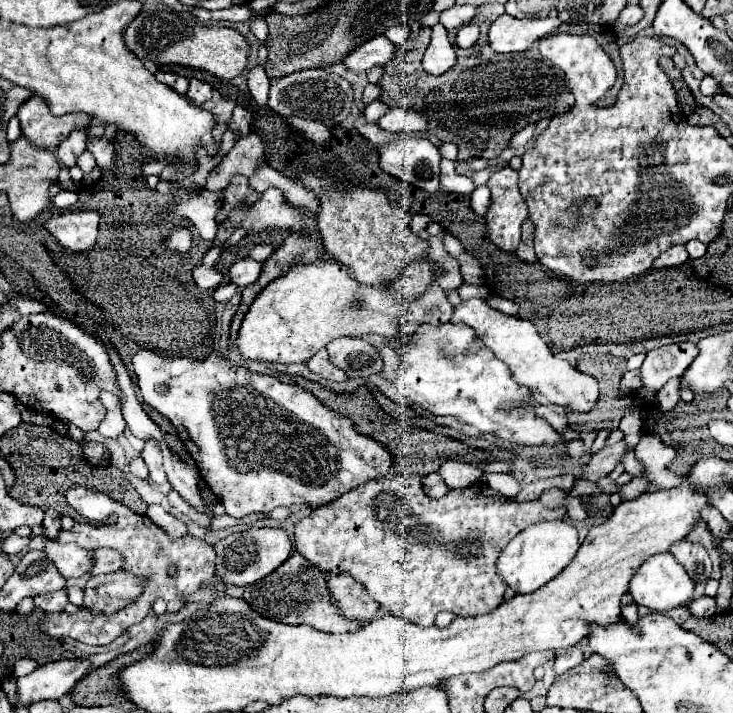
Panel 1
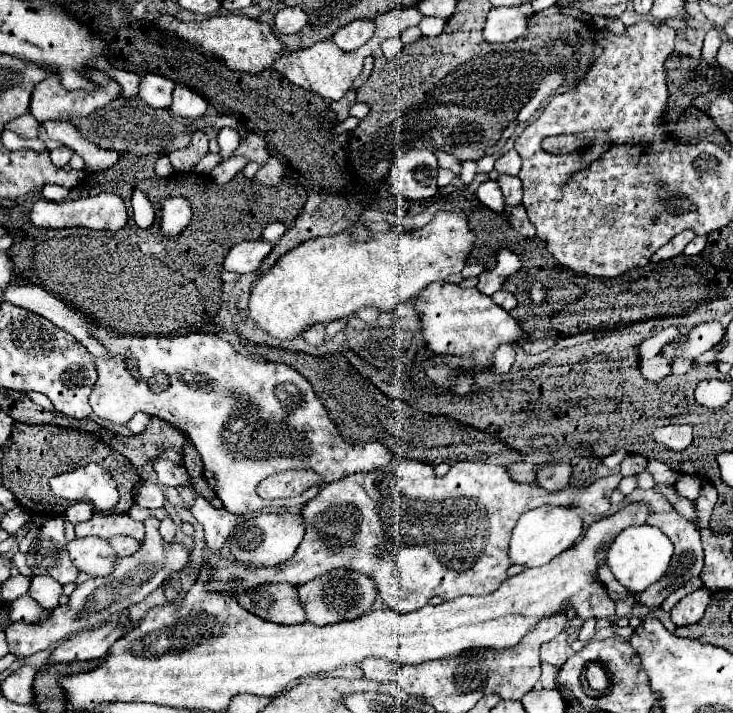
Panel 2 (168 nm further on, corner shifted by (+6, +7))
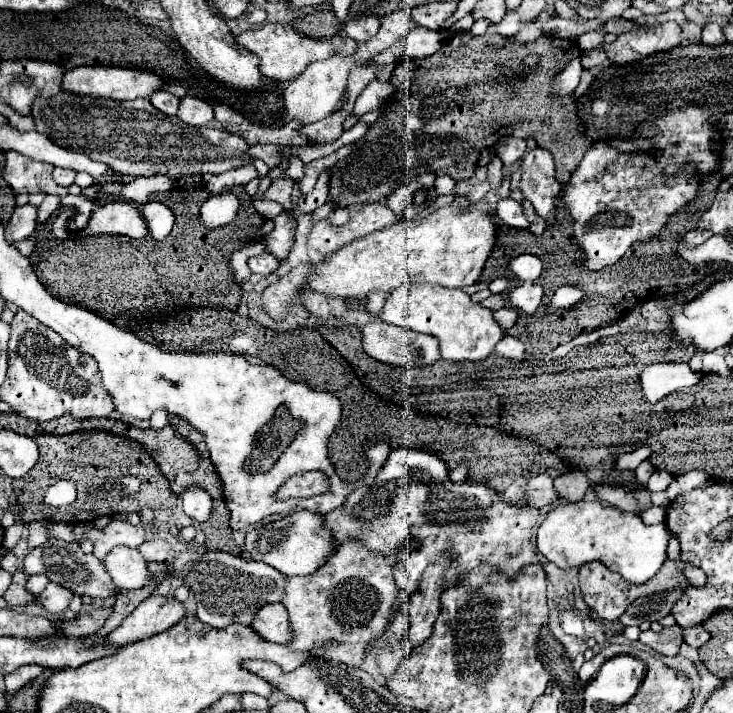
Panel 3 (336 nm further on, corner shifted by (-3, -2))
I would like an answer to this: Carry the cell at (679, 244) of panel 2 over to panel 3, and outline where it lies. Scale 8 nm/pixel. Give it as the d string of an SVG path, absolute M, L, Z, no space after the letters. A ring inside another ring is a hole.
M694 229L694 231L688 231L684 235L684 243L688 245L700 245L704 241L708 241L712 237L712 231L702 231L702 229Z

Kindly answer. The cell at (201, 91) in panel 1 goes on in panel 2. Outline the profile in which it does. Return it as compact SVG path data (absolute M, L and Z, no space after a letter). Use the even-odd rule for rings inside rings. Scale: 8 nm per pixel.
M177 84L173 90L173 104L171 110L175 116L181 118L199 118L205 114L207 110L207 100L203 96L199 96L197 92L193 92L191 88L187 88L185 84Z

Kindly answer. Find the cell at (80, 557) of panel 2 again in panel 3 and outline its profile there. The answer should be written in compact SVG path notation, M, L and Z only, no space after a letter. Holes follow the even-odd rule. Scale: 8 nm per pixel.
M134 547L112 549L104 557L104 565L120 589L142 589L148 583L148 563Z

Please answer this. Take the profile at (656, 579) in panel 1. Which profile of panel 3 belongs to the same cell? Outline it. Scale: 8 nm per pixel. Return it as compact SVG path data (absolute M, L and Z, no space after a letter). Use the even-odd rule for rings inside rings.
M564 503L554 507L546 519L538 527L538 551L552 563L556 563L562 569L570 567L580 567L584 563L600 561L604 563L610 571L620 573L624 579L632 583L644 583L654 577L654 573L664 565L666 561L666 545L670 539L670 531L664 523L658 525L644 525L638 513L622 513L616 507L604 507L600 503Z

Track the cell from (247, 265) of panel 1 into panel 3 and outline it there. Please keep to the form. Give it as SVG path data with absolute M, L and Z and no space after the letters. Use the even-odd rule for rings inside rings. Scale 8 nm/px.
M260 253L260 255L248 259L250 271L252 271L252 273L260 273L260 275L270 275L270 273L274 273L274 271L278 269L278 265L280 265L280 261L278 261L274 255L270 255L270 253Z

